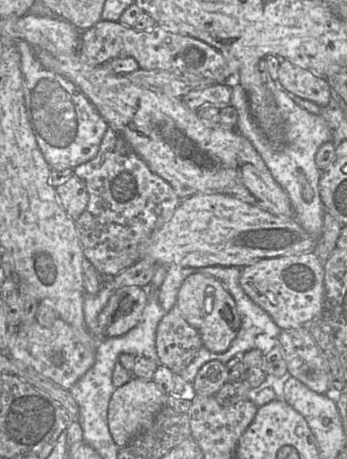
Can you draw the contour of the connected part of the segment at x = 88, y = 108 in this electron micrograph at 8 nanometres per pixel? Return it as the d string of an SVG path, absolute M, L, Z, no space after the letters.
M16 40L23 75L24 102L30 126L51 169L72 168L93 159L108 128L91 101L66 77L44 68L25 40Z

